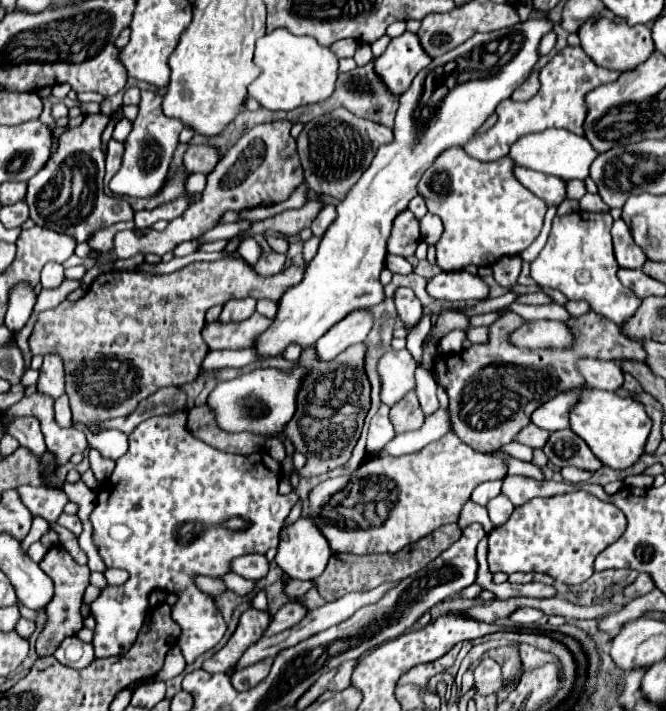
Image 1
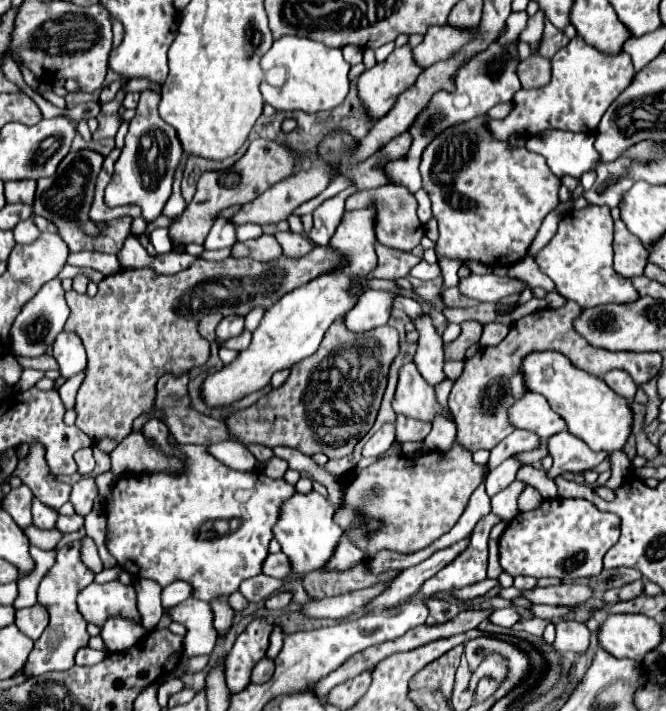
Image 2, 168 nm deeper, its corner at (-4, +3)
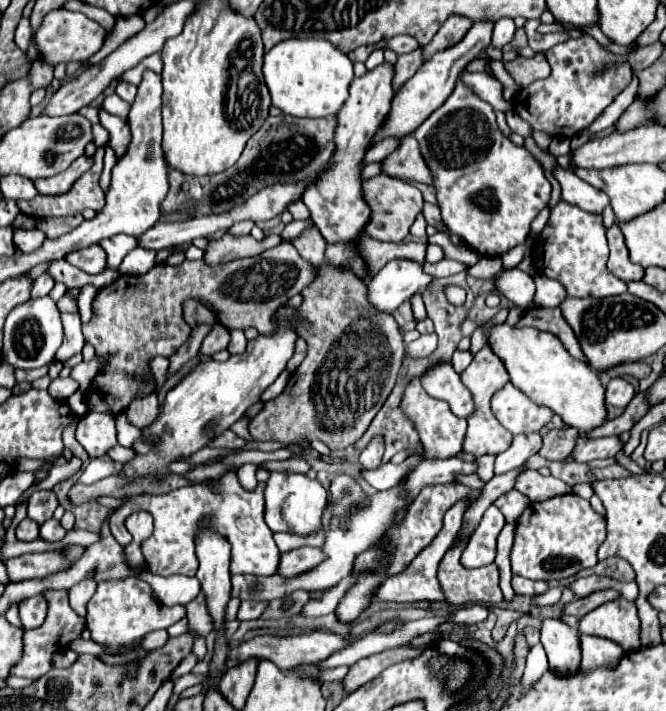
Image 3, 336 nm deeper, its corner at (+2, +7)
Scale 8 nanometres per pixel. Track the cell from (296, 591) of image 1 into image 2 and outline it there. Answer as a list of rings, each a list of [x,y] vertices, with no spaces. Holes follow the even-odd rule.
[[[288,591],[276,593],[276,595],[272,595],[272,597],[264,603],[264,607],[266,607],[266,609],[286,609],[286,607],[290,605],[290,599],[292,599],[292,595],[290,595]]]

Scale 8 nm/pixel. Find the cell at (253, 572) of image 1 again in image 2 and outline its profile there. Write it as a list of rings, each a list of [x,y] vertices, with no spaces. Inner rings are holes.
[[[284,553],[268,555],[268,559],[264,561],[264,575],[268,575],[268,577],[284,579],[290,573],[292,573],[292,565]]]

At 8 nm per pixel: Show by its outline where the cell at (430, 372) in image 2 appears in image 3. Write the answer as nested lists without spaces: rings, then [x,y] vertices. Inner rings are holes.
[[[434,363],[424,371],[424,375],[420,375],[420,383],[430,397],[444,399],[454,415],[468,417],[474,411],[470,391],[462,385],[458,373],[450,363]]]

